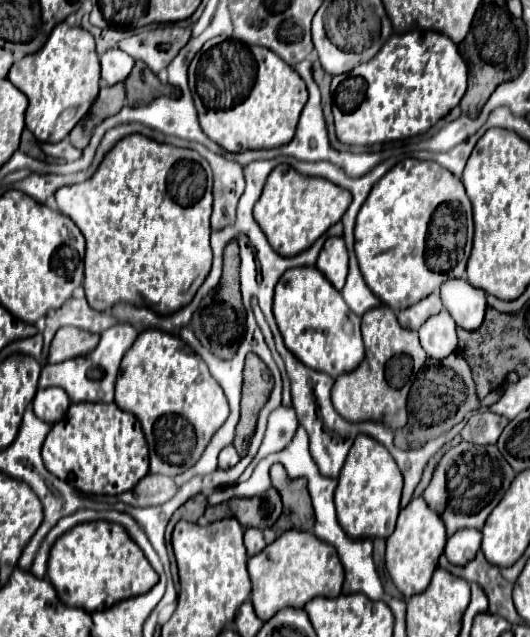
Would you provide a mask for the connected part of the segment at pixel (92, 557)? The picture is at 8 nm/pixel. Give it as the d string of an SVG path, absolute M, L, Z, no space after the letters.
M85 522L65 532L51 548L47 578L57 590L65 606L75 606L85 612L107 610L109 606L141 596L159 580L149 566L141 548L129 538L123 526L111 522Z

